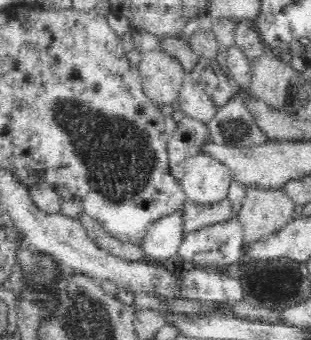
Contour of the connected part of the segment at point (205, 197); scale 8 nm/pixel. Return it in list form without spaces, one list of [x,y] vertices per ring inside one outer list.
[[[199,152],[186,160],[186,174],[180,179],[180,186],[186,201],[213,205],[226,199],[231,181],[226,165]]]

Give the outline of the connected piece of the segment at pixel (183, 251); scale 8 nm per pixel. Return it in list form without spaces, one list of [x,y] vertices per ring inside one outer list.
[[[236,218],[184,234],[177,250],[187,267],[241,264],[242,225]]]

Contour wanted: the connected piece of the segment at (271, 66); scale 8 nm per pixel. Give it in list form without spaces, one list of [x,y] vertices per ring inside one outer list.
[[[262,54],[248,60],[251,72],[249,91],[253,97],[260,99],[274,109],[283,110],[291,104],[287,87],[293,70],[288,63],[278,57]]]

